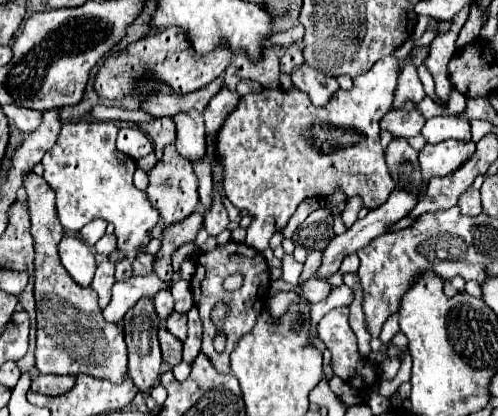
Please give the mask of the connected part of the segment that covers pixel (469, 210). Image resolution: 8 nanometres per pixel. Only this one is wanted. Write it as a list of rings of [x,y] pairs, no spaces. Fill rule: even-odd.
[[[469,187],[459,195],[457,207],[463,211],[463,215],[479,215],[481,213],[481,199],[479,191],[475,187]]]

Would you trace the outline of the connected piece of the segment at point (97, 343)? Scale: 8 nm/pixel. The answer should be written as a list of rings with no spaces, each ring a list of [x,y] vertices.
[[[33,171],[25,175],[23,187],[29,197],[29,215],[31,215],[31,235],[35,239],[35,301],[37,301],[37,369],[41,373],[55,375],[91,375],[95,379],[109,379],[111,383],[123,383],[127,377],[127,345],[123,339],[123,331],[117,323],[109,323],[103,317],[103,309],[99,307],[97,295],[91,287],[79,287],[65,271],[59,259],[59,239],[65,237],[63,227],[57,217],[55,207],[55,191],[53,187]]]

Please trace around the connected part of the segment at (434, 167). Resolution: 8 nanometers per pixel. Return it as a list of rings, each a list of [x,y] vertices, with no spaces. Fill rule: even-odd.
[[[443,141],[437,145],[425,145],[419,151],[419,163],[423,167],[423,181],[429,183],[433,175],[445,177],[459,169],[475,151],[475,143],[459,143],[459,141]]]

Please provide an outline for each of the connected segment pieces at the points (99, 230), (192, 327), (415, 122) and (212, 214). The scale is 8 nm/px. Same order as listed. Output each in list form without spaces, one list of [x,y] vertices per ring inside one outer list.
[[[93,219],[91,223],[87,223],[81,231],[79,231],[79,235],[81,235],[81,239],[89,245],[89,247],[93,247],[103,235],[105,235],[107,229],[108,222],[105,219]]]
[[[195,307],[187,315],[189,315],[189,337],[183,343],[183,361],[193,363],[201,351],[203,327],[201,327],[201,319],[199,319],[199,311],[195,311]]]
[[[391,109],[383,119],[381,119],[381,131],[389,131],[393,137],[415,137],[419,135],[425,119],[423,115],[413,109],[413,111],[401,111],[401,109]]]
[[[213,189],[213,207],[209,213],[205,213],[205,229],[217,237],[221,231],[225,231],[229,227],[229,215],[221,203],[219,193]]]

